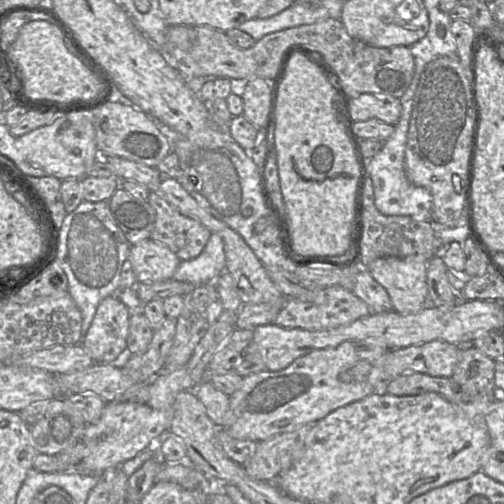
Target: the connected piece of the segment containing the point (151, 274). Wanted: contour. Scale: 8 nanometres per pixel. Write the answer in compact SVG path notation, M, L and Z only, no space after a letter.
M150 238L131 245L128 258L139 283L168 280L173 277L180 263L167 246Z

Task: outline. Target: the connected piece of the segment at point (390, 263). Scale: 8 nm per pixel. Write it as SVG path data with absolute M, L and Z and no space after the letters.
M382 257L367 267L388 292L393 311L407 315L428 305L427 260L422 257Z

